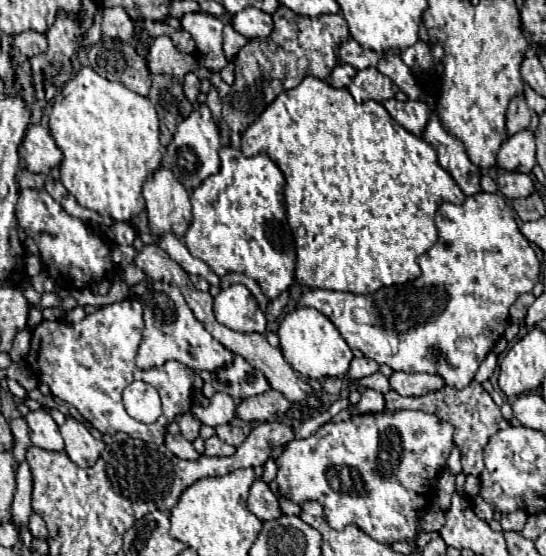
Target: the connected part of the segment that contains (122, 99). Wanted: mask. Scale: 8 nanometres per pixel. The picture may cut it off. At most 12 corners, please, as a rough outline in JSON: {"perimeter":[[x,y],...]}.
{"perimeter":[[90,67],[54,97],[60,181],[130,221],[162,161],[150,99]]}

